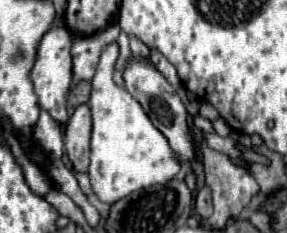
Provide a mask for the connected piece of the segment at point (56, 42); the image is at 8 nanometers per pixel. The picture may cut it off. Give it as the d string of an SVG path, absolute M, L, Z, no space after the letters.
M50 28L38 42L38 50L36 50L36 60L30 72L32 84L34 84L34 92L38 96L38 102L44 110L50 112L50 116L62 124L62 120L68 120L68 112L66 112L66 94L68 88L72 84L72 58L70 58L70 46L72 46L72 38L68 34L66 28Z

